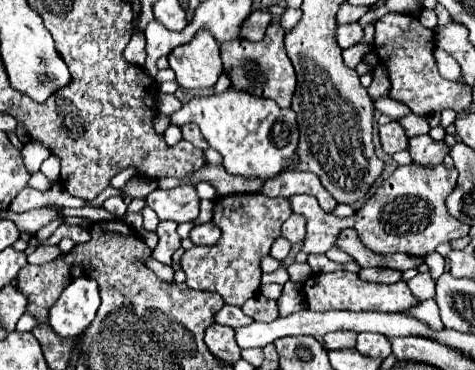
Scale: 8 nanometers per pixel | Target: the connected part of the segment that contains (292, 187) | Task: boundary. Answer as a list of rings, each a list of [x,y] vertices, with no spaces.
[[[281,172],[267,180],[263,190],[267,196],[293,196],[293,194],[313,194],[325,212],[333,212],[337,206],[335,198],[323,188],[319,178],[311,172]]]

